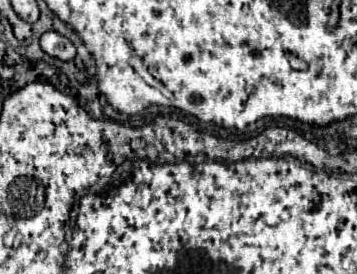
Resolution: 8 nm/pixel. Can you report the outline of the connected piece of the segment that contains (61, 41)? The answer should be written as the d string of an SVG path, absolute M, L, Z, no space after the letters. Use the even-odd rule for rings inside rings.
M45 32L45 34L41 36L41 48L43 48L43 52L47 52L49 56L59 58L59 60L63 60L63 62L69 62L69 60L75 58L75 48L73 48L73 44L71 44L67 38L63 38L61 34L57 34L57 32Z

